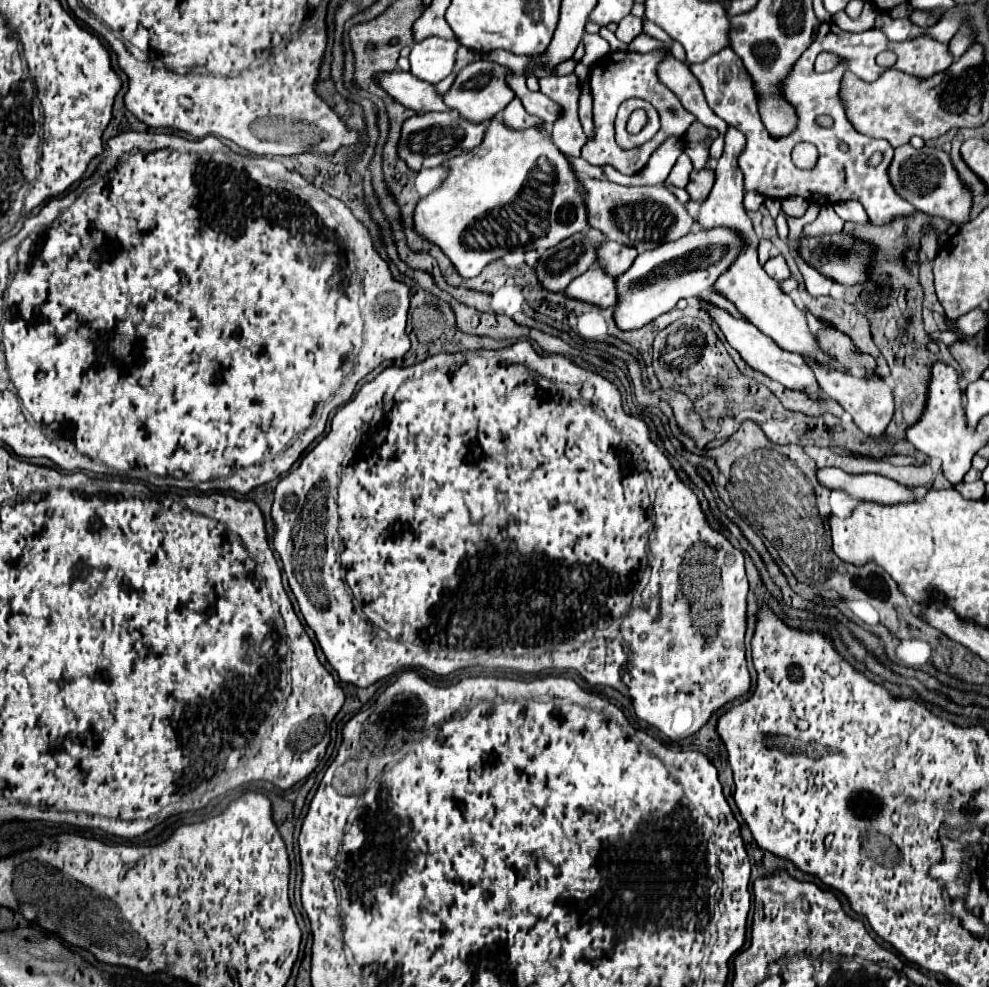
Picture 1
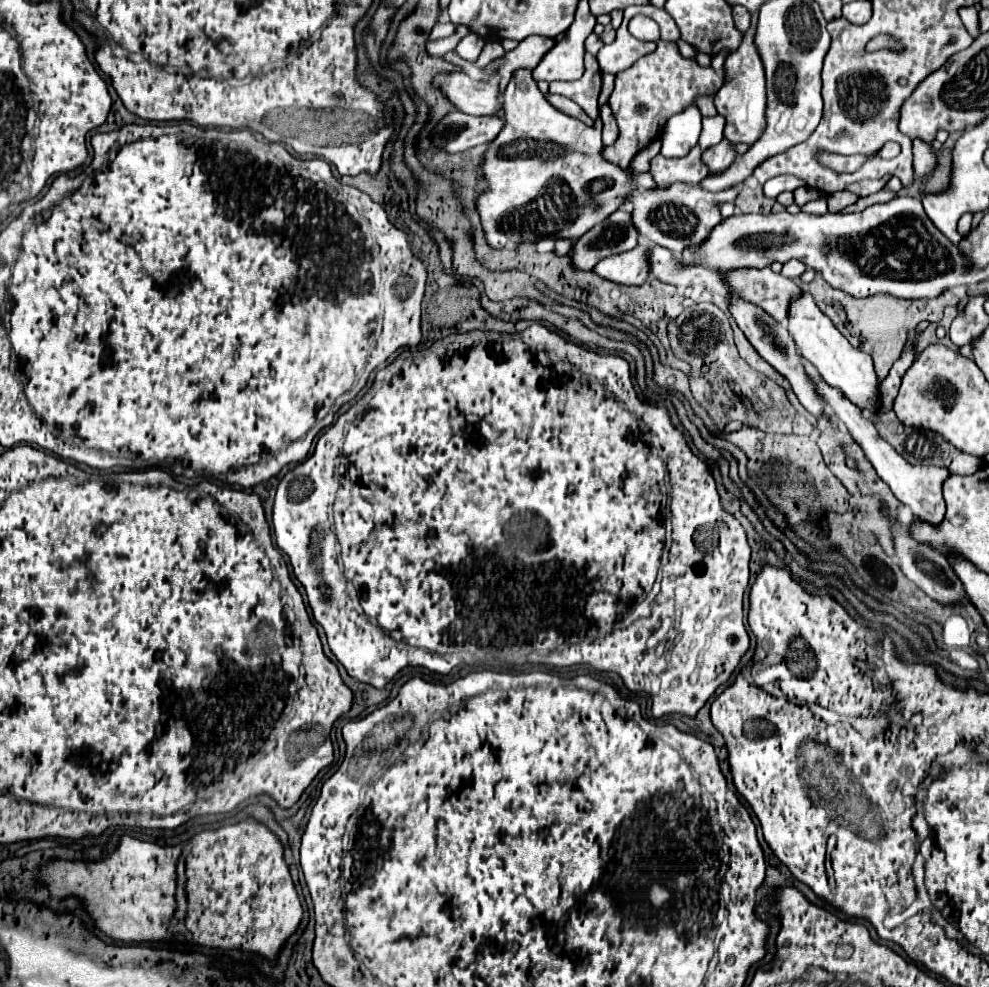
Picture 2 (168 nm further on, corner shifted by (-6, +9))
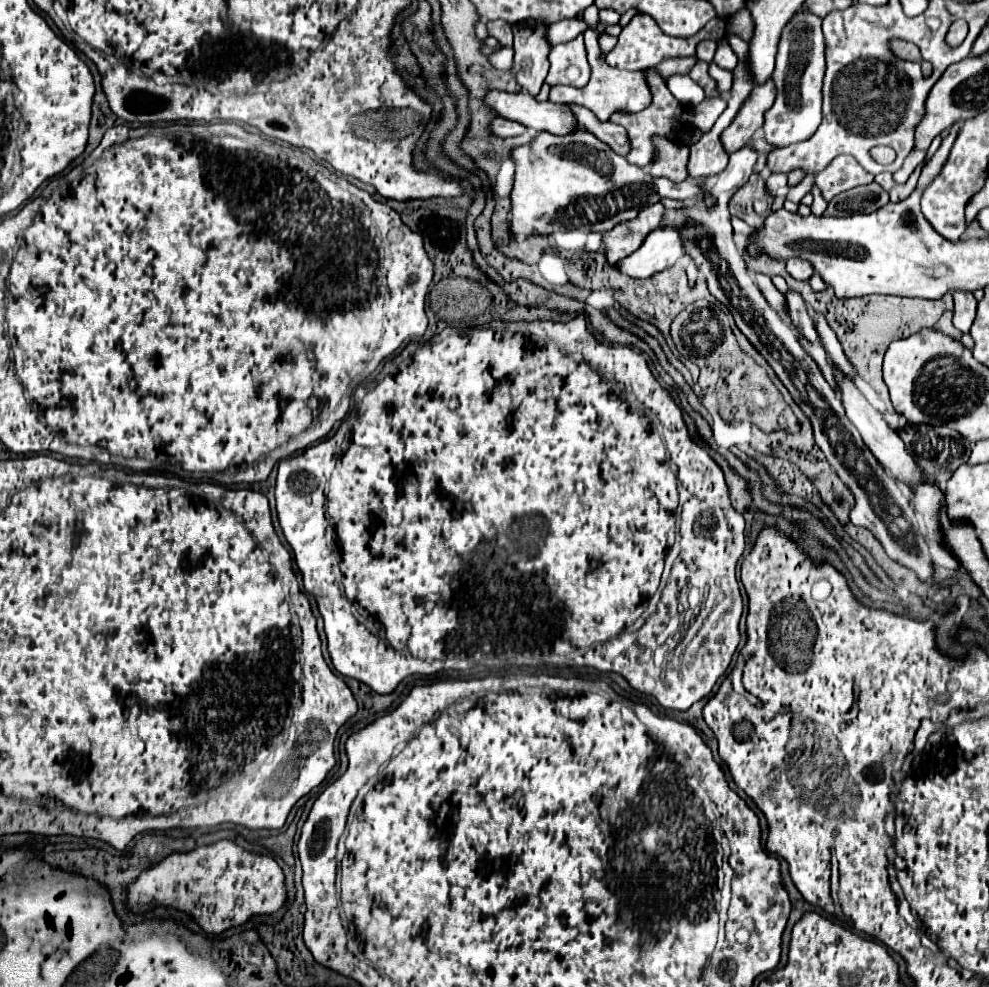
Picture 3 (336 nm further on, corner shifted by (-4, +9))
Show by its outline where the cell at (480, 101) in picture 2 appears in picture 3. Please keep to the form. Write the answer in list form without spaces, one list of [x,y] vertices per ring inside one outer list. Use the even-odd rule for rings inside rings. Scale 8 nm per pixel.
[[[491,89],[485,93],[485,107],[489,107],[497,117],[517,121],[523,127],[533,127],[537,131],[565,135],[579,127],[567,105],[549,101],[539,103],[535,97],[521,91],[507,93]]]

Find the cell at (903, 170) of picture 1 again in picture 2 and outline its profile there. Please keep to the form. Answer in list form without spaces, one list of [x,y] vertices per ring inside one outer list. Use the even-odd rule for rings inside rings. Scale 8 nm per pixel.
[[[921,139],[913,141],[913,155],[915,155],[915,159],[913,159],[913,169],[915,169],[915,175],[917,175],[917,177],[929,175],[929,173],[935,169],[937,157],[935,157],[931,145],[921,143]]]

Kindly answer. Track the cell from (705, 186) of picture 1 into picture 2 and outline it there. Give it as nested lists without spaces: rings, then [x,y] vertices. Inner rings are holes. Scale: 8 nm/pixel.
[[[725,137],[703,153],[703,161],[709,165],[711,171],[723,171],[735,161],[735,157],[737,157],[737,151],[733,149],[733,143]]]

